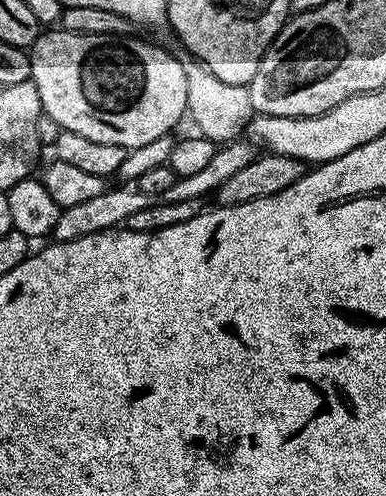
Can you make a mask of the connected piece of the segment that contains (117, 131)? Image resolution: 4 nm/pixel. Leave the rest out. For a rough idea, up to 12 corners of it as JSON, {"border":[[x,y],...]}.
{"border":[[46,30],[29,49],[61,131],[139,148],[187,115],[179,57]]}

